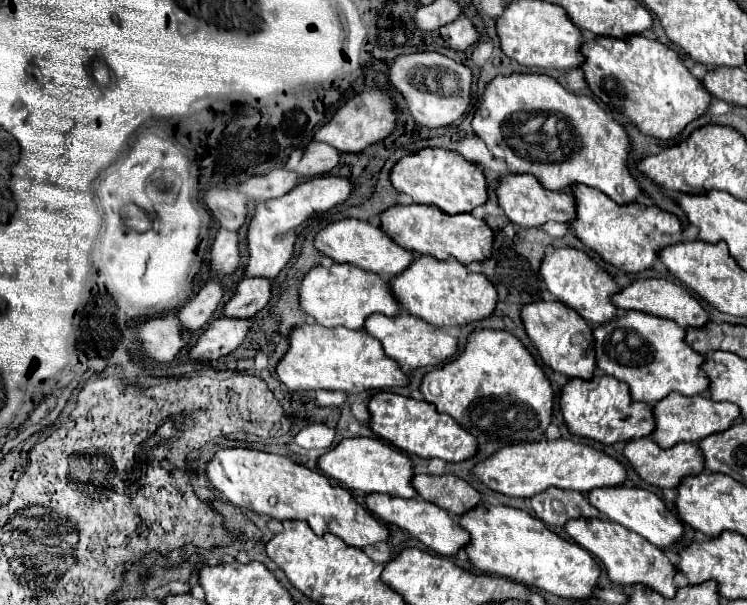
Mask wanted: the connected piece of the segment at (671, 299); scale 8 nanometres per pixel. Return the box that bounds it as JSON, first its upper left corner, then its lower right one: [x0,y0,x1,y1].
[611,279,709,327]

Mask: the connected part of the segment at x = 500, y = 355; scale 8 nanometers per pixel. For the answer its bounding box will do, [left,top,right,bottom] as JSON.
[421,329,553,459]

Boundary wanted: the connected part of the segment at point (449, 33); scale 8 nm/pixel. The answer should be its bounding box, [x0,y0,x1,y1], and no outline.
[439,17,479,51]

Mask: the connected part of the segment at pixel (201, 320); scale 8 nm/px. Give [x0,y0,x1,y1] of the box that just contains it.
[177,281,223,331]

